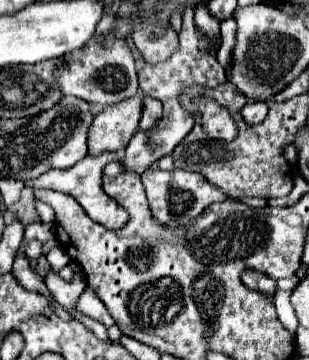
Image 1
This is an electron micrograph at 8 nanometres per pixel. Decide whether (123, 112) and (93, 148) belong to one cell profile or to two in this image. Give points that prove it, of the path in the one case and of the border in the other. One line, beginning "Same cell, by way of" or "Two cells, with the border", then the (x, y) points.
Same cell, by way of (107, 132)

